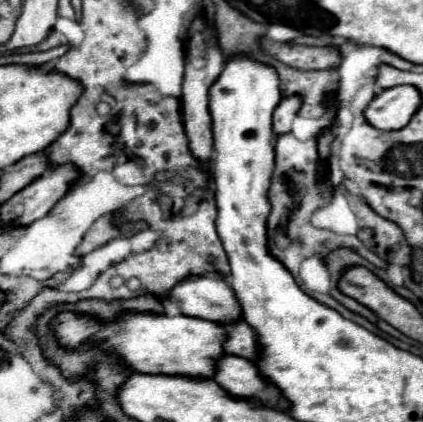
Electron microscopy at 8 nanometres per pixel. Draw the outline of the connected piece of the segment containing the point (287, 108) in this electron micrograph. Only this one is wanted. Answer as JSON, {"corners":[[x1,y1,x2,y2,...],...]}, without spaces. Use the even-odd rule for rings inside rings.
{"corners":[[287,97,277,105,277,109,273,113,273,133,275,133,275,137,291,131,291,121,297,115,297,105,301,105,299,97]]}

